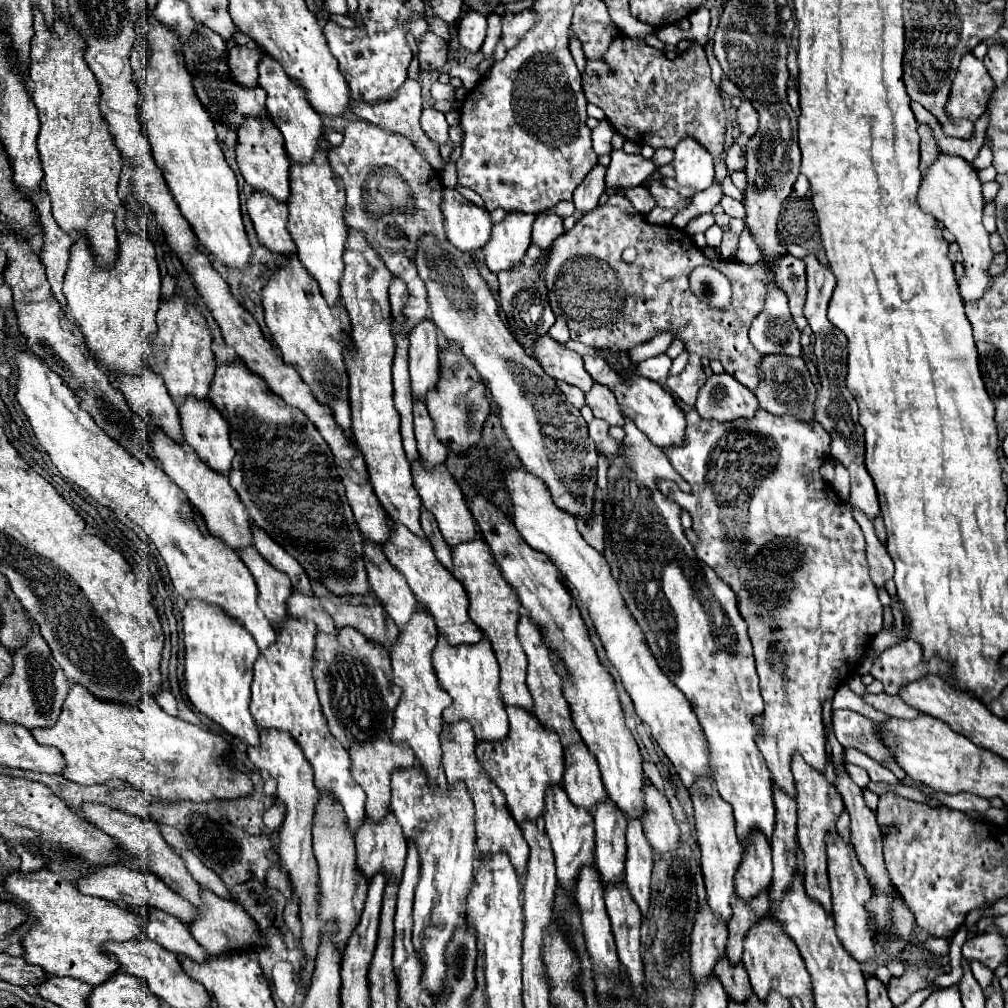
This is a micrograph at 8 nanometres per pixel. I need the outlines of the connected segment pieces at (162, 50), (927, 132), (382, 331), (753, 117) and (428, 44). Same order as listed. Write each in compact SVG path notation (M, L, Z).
M155 24L149 26L147 40L153 48L147 66L143 66L141 80L143 98L139 102L139 116L143 134L151 142L155 162L163 170L167 186L195 236L211 252L215 262L245 270L251 264L251 246L241 218L237 178L225 162L213 120L199 106L195 90L191 90L191 76L183 66L183 54L179 54L175 34L167 26Z
M919 126L919 136L921 136L921 174L925 176L929 166L939 158L941 148L929 126Z
M349 230L349 238L347 238L347 250L343 254L345 260L345 272L343 272L343 282L341 282L341 296L343 296L343 304L349 312L351 318L351 344L353 350L349 352L349 362L347 362L347 372L349 372L349 394L351 394L351 418L353 418L353 436L355 436L355 444L361 450L367 470L369 470L369 482L379 498L379 502L383 504L385 512L389 514L389 518L397 524L407 526L415 536L425 538L425 532L421 530L419 524L419 510L421 510L421 502L419 502L419 494L413 486L413 478L411 478L411 466L405 458L403 446L401 446L401 430L399 430L399 412L393 404L393 380L391 380L391 366L393 366L393 354L395 354L395 338L391 334L391 306L389 306L389 286L391 286L391 278L393 274L383 266L383 262L379 262L379 256L375 254L375 250L365 242L365 238L361 234L357 234L357 230Z
M743 102L737 110L737 122L739 122L739 128L745 136L753 136L759 128L759 112L753 108L751 102Z
M423 40L423 44L419 46L419 62L421 62L423 70L441 72L441 68L447 62L445 40Z

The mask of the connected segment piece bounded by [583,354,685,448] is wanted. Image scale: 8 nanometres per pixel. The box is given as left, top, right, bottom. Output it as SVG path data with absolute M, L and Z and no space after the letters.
M599 354L583 356L583 360L585 360L585 370L591 374L591 378L595 382L611 388L611 392L615 394L615 398L619 402L621 412L627 418L631 418L637 424L637 428L641 432L645 432L651 438L651 442L655 442L655 446L667 448L667 446L679 444L683 440L683 434L685 434L685 414L677 406L675 398L665 388L661 388L659 384L655 384L655 382L651 382L651 380L647 380L643 376L637 376L637 374L631 374L631 376L615 374L613 366Z

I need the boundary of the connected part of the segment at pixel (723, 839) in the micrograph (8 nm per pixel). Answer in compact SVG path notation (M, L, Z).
M697 780L691 788L691 798L695 808L695 828L701 848L701 872L707 888L707 902L715 916L719 916L723 922L729 922L731 900L735 898L735 872L743 860L743 846L739 846L735 818L731 814L731 806L719 798L719 792L715 786L711 786L709 780Z

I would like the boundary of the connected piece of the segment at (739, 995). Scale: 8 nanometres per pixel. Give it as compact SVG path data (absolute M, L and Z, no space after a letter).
M729 960L727 962L719 962L719 966L715 966L715 978L721 980L727 998L735 1004L745 1004L747 998L751 996L751 986L749 986L749 978L745 972L745 966L731 966Z

